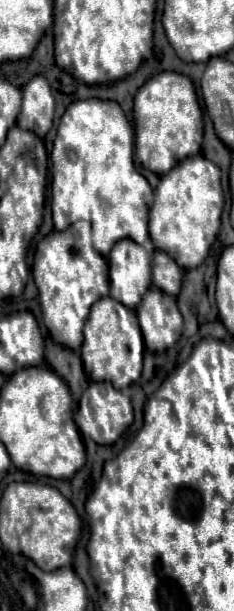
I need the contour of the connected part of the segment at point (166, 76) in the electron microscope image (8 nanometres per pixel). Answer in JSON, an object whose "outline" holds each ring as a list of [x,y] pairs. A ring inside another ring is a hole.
{"outline":[[[159,72],[149,78],[135,94],[135,156],[145,170],[167,174],[181,160],[201,152],[203,110],[197,100],[193,82],[177,72]]]}

